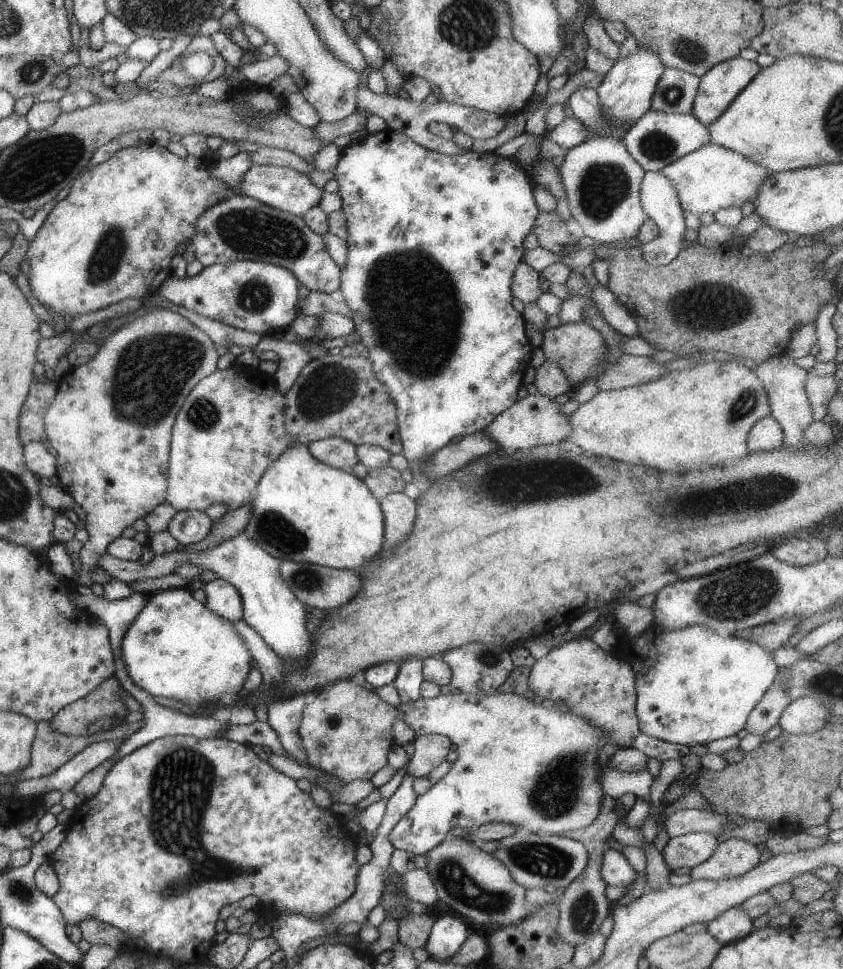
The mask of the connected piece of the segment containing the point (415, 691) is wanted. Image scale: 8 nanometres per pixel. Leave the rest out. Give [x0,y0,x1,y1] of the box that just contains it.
[393,658,424,704]

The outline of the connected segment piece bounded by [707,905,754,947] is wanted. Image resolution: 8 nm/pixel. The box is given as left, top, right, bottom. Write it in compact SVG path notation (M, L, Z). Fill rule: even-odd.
M739 905L728 908L726 912L723 912L720 916L717 916L714 920L707 923L707 931L714 936L717 942L720 942L723 947L725 944L742 940L744 936L748 936L748 933L752 932L754 928L752 922L753 920L750 916L748 916Z

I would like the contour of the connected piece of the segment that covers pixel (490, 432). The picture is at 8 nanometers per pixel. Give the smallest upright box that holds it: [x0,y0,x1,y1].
[483,394,572,450]

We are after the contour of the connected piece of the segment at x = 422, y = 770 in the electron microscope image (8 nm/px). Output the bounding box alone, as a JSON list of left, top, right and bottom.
[406,734,453,778]

